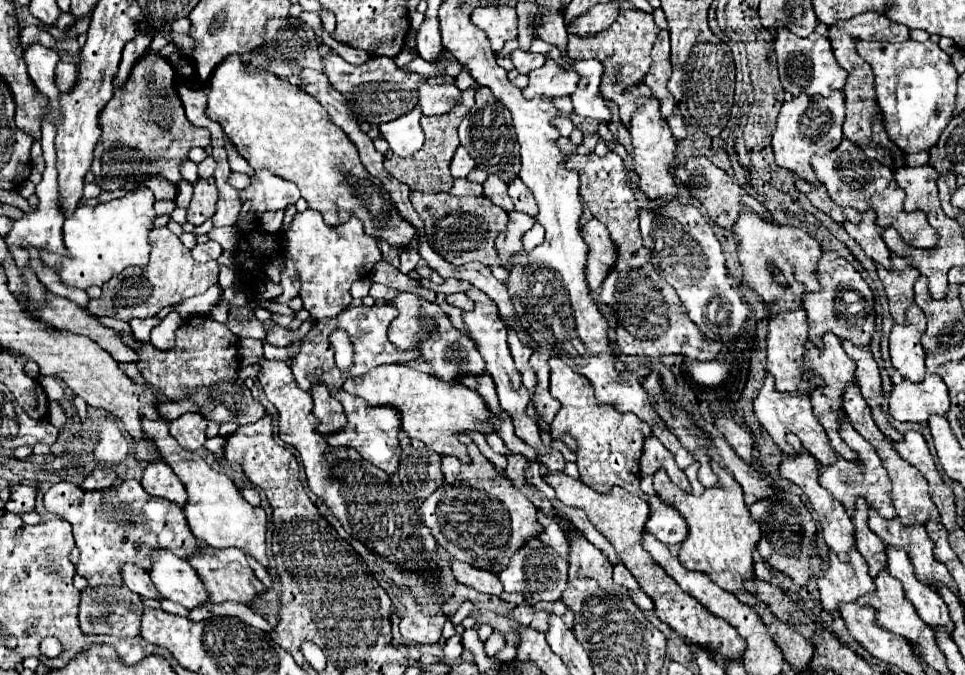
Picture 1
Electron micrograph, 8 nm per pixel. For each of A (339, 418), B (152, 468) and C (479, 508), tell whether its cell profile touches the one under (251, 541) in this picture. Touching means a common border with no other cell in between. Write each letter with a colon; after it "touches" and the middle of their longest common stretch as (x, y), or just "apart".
A: apart
B: touches (178, 478)
C: apart

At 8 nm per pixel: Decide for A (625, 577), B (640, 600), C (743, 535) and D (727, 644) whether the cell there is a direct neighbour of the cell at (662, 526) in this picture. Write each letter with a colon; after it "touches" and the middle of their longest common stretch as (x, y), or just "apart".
A: apart
B: apart
C: touches (682, 518)
D: touches (649, 513)

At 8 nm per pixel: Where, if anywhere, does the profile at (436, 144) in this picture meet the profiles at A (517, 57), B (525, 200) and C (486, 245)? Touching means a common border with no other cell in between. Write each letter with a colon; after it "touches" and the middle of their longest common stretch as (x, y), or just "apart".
A: apart
B: apart
C: touches (429, 192)

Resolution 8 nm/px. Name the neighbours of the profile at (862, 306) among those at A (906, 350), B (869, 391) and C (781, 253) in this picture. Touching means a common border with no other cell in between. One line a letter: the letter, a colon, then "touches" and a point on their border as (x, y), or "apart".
A: apart
B: touches (854, 344)
C: touches (816, 280)

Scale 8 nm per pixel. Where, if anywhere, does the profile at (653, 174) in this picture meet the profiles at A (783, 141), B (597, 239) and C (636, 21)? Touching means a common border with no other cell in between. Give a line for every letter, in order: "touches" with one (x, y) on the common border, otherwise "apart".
A: apart
B: apart
C: touches (634, 110)

